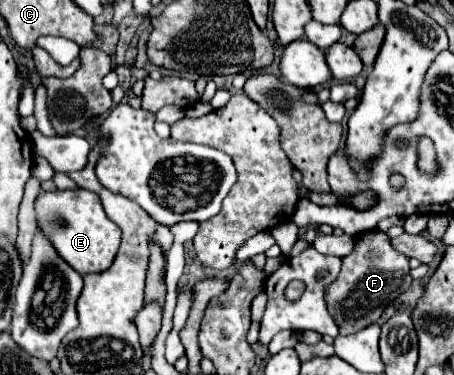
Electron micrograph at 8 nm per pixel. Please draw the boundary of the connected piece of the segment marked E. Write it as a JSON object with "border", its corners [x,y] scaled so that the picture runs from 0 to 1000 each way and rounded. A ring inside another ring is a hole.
{"border":[[[187,504],[95,515],[77,536],[77,568],[86,611],[95,611],[95,621],[121,653],[126,675],[165,723],[192,733],[192,728],[222,728],[244,712],[267,648],[267,611],[231,573],[214,515]]]}

